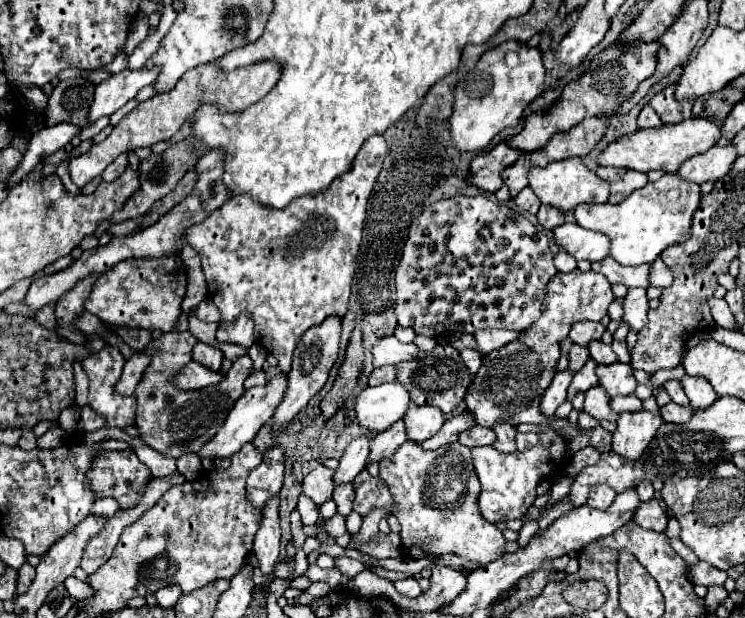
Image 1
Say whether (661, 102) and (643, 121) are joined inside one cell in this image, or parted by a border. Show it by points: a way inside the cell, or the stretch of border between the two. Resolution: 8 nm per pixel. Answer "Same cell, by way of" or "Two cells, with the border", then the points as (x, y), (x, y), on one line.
Two cells, with the border (650, 104), (663, 124)

